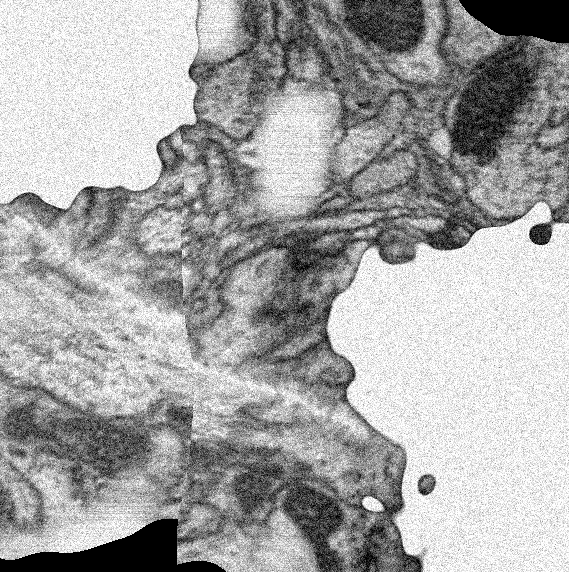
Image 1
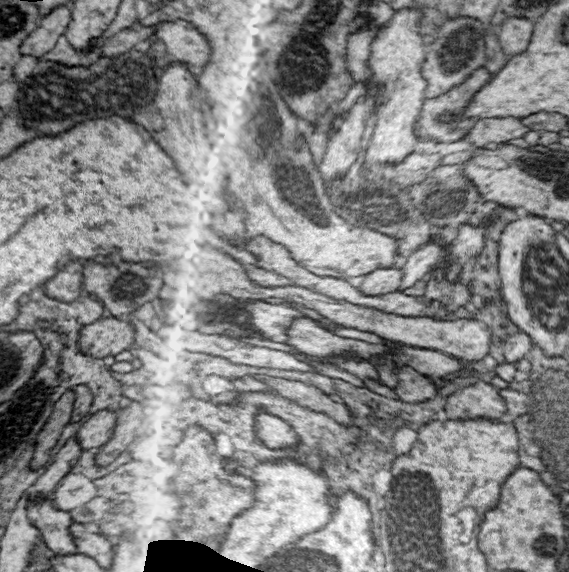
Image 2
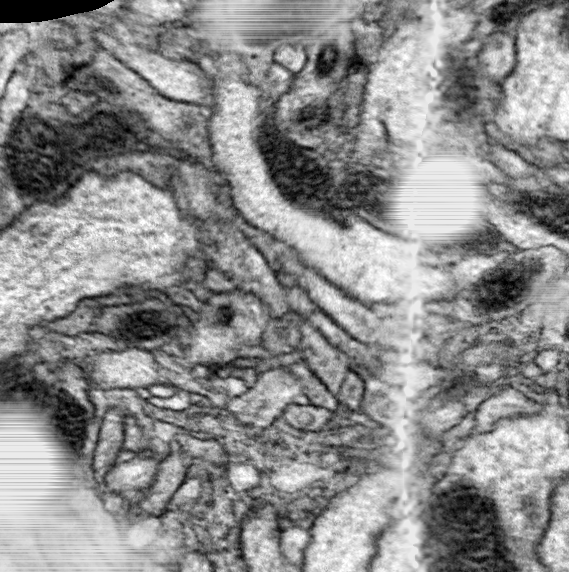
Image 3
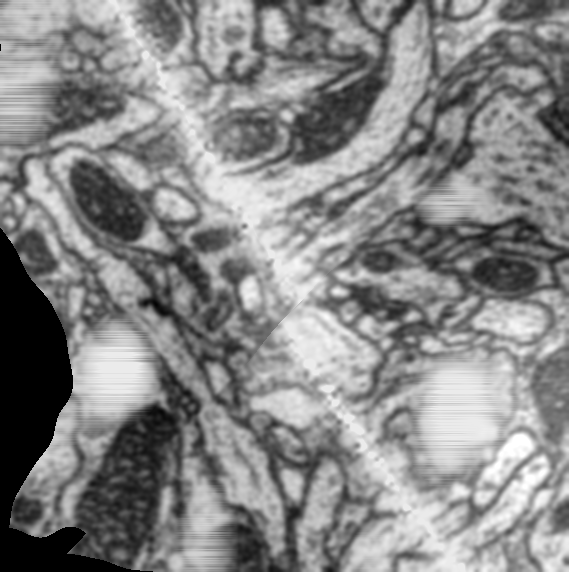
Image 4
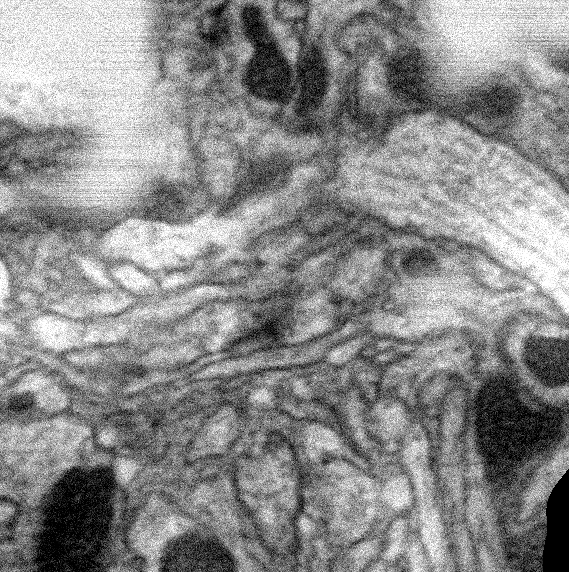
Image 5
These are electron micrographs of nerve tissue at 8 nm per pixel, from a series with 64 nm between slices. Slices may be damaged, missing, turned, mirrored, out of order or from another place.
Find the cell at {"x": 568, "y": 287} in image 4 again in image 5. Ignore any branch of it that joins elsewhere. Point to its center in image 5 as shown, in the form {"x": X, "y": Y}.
{"x": 485, "y": 271}

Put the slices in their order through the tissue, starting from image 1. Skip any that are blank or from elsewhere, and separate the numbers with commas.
1, 5, 2, 3, 4

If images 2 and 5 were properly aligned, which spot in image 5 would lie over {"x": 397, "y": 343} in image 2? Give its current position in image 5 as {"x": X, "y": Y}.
{"x": 123, "y": 343}

